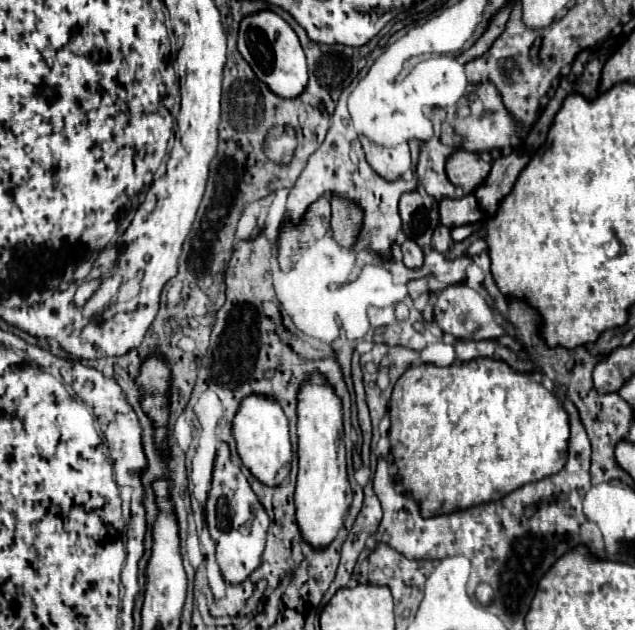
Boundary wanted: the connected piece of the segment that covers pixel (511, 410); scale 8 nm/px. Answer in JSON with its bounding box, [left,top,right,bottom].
[389,357,569,517]

